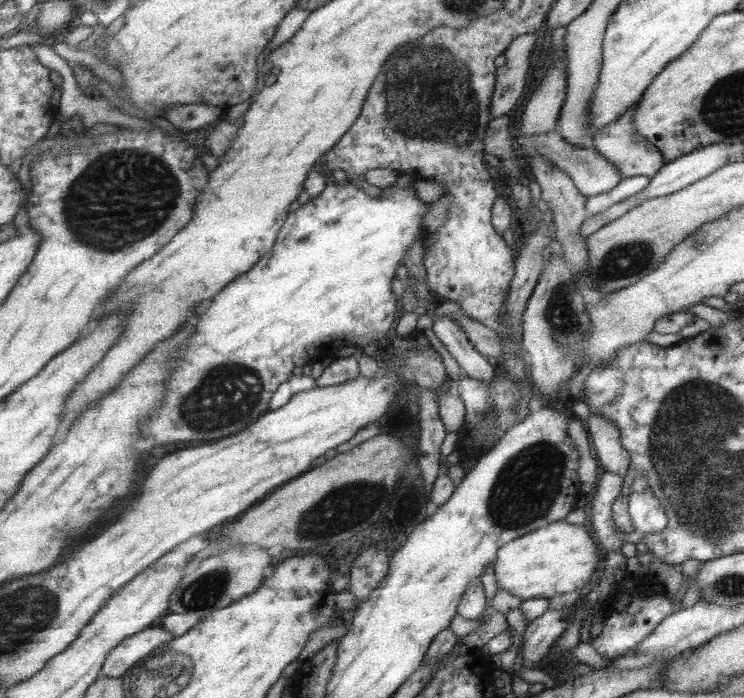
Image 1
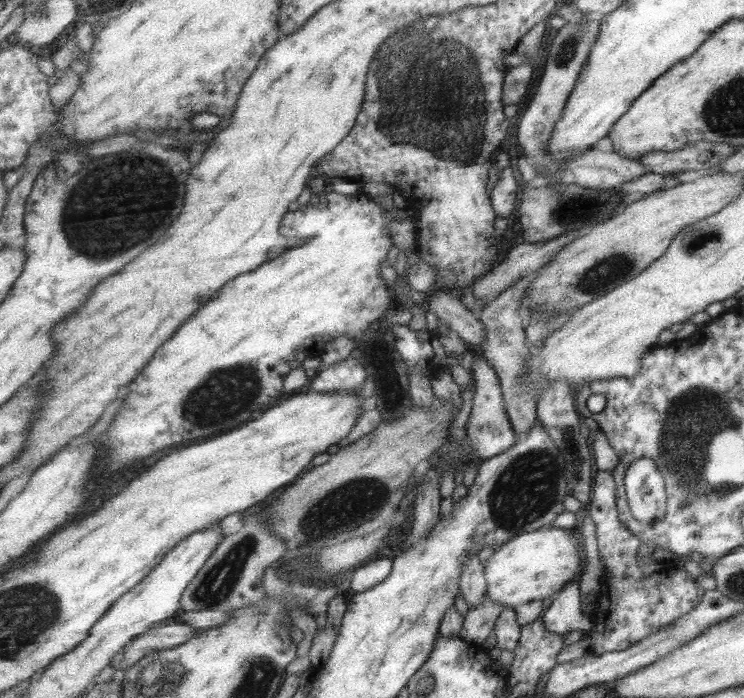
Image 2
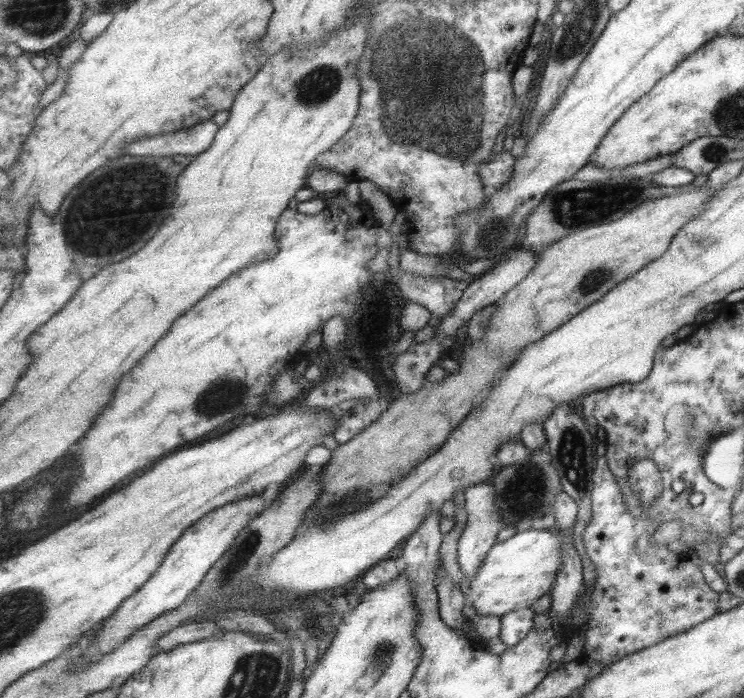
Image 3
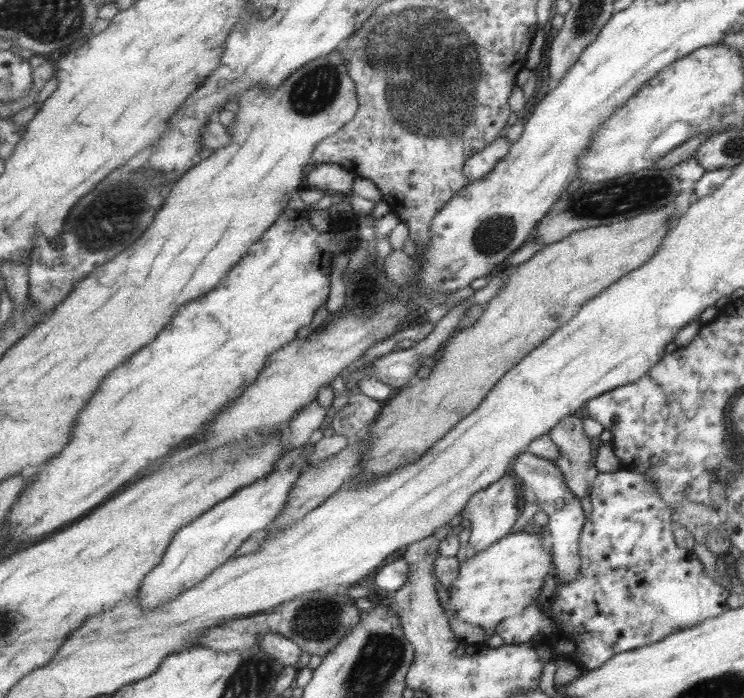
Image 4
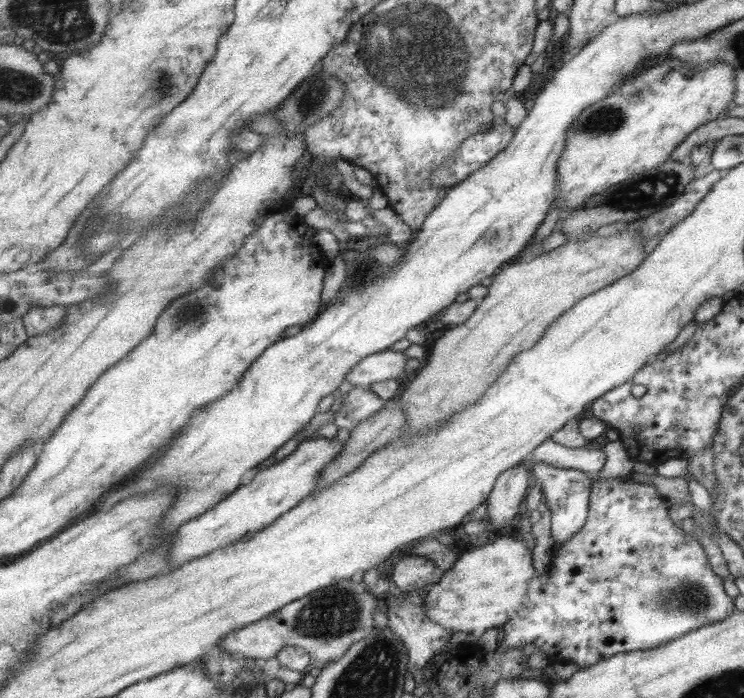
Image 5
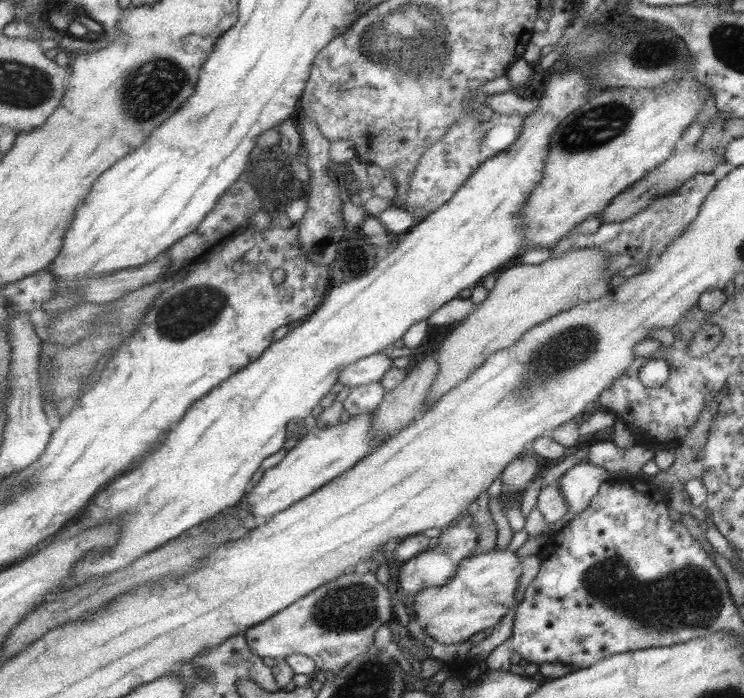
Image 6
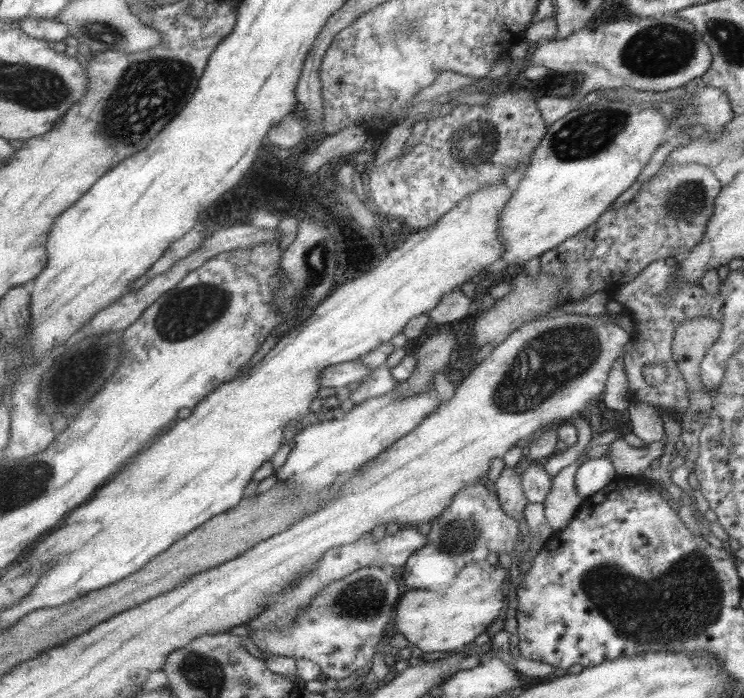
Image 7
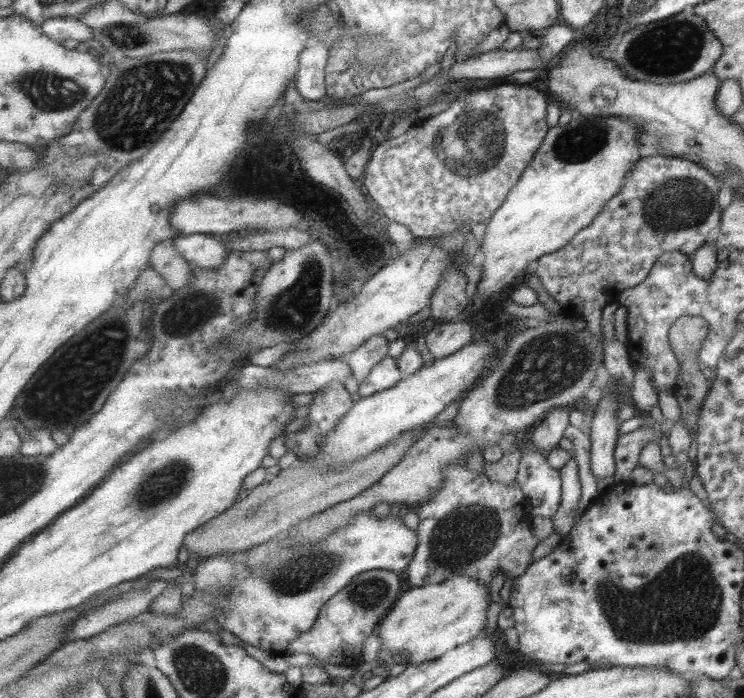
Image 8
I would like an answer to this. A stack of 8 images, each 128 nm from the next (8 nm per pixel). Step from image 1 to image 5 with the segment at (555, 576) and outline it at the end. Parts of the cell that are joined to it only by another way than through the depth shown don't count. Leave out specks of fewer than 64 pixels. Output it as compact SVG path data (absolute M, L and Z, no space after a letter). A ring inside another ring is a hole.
M501 536L489 544L463 552L439 581L425 589L425 616L454 632L468 632L478 636L487 628L501 628L511 617L517 616L527 601L528 585L537 576L532 565L532 550L519 538Z

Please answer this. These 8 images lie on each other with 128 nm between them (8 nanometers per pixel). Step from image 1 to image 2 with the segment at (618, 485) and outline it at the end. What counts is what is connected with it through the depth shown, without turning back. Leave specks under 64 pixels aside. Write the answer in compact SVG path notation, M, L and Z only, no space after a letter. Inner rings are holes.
M594 471L592 481L588 515L595 525L598 557L604 573L592 618L588 621L587 634L590 637L590 652L600 655L625 650L689 614L700 604L704 590L695 586L695 578L691 579L684 569L676 571L670 562L654 561L650 555L636 561L640 542L619 522L611 472Z

